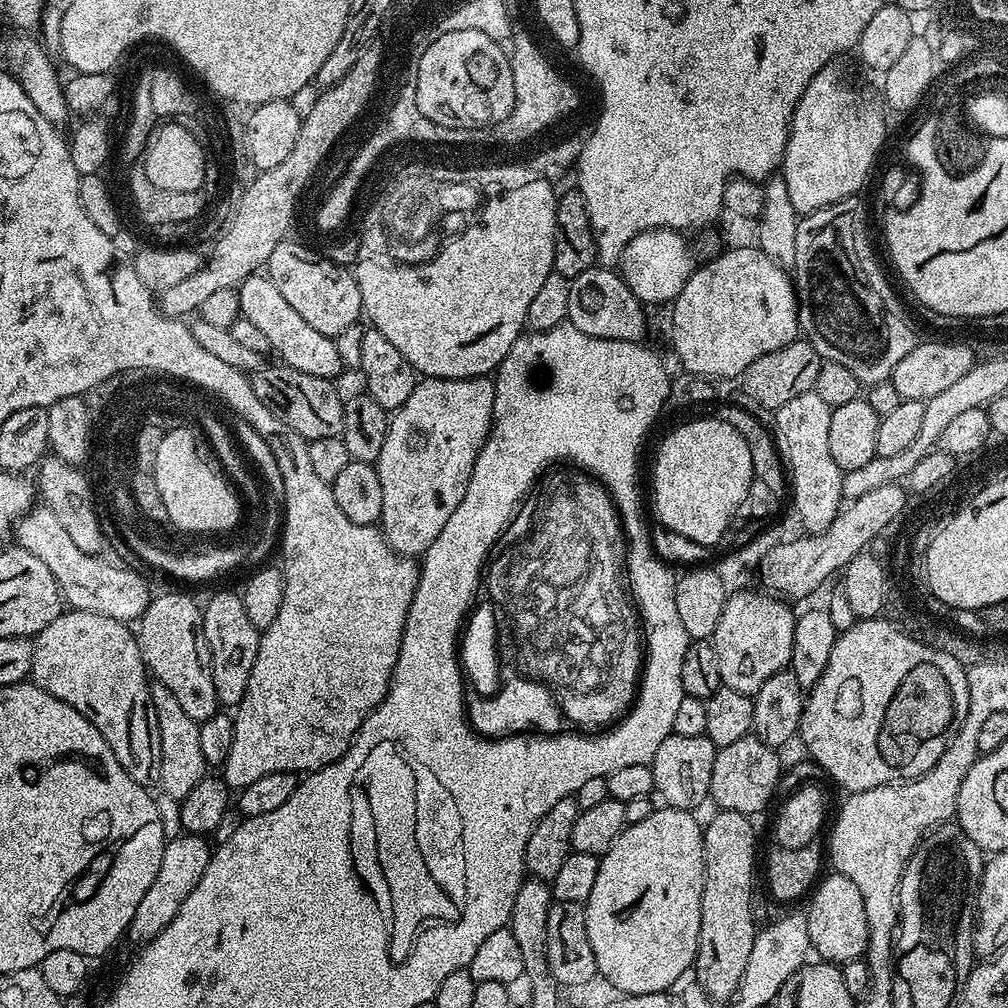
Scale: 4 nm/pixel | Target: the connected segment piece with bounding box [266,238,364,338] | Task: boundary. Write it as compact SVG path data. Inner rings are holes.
M285 238L278 246L274 246L274 254L270 254L266 265L266 274L274 282L274 286L278 286L278 294L282 294L282 298L286 298L286 302L290 302L290 307L308 325L314 326L314 330L318 330L318 334L326 334L335 338L338 334L342 334L342 330L346 330L346 326L354 326L361 319L364 307L355 275L345 265L335 264L328 260L324 254L315 256L310 249L295 244L292 238Z

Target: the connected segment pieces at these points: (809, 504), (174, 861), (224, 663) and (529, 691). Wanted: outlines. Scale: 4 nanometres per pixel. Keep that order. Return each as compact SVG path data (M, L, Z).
M813 390L806 394L798 394L786 406L775 409L776 449L784 460L784 467L790 473L790 496L792 504L796 507L796 516L805 533L815 534L824 532L834 522L834 518L842 507L844 495L842 482L844 473L841 472L838 462L830 455L830 445L827 436L830 435L831 408Z
M191 834L171 837L165 843L158 875L150 885L150 890L146 890L142 902L138 902L138 910L134 910L134 918L126 933L129 941L132 939L136 946L143 946L162 930L166 930L170 922L174 922L174 914L178 914L182 902L190 898L194 886L198 886L202 874L206 874L206 866L210 859L210 847L208 848L207 843L209 844L209 841L205 837Z
M235 591L216 592L203 605L204 633L210 646L210 662L214 674L214 690L217 701L221 705L239 705L246 694L246 686L250 682L250 670L254 670L254 658L258 658L261 629L250 622L246 614L246 606L242 606L242 598Z
M532 678L527 679L505 681L491 696L480 696L473 690L467 693L466 716L479 735L494 738L525 732L553 735L561 731L564 719L559 704L543 684Z

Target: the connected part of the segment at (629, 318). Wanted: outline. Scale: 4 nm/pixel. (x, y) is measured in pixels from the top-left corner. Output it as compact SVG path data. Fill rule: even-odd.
M593 266L578 274L569 283L567 323L573 324L582 334L603 340L643 341L648 332L648 320L644 317L645 305L632 293L619 271L608 266Z

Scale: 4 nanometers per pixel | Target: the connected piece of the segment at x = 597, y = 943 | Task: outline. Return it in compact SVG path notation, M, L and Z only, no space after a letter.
M657 807L650 818L642 818L642 822L634 822L621 830L618 838L614 838L614 846L606 850L600 857L598 879L594 881L594 890L590 890L590 898L584 904L586 914L586 935L590 937L590 950L594 950L596 971L604 976L607 982L612 982L625 996L638 994L654 994L667 992L673 987L672 983L691 969L696 962L700 923L702 922L702 890L704 889L704 830L701 821L696 821L691 811L683 808Z

